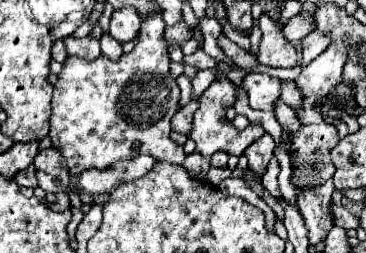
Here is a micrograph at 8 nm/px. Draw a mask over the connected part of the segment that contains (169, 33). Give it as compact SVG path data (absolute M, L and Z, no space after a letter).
M180 20L178 24L174 24L172 28L166 28L164 30L164 40L168 42L168 46L170 44L178 44L178 46L182 46L184 42L188 42L190 38L192 38L192 28L184 22L184 20Z

